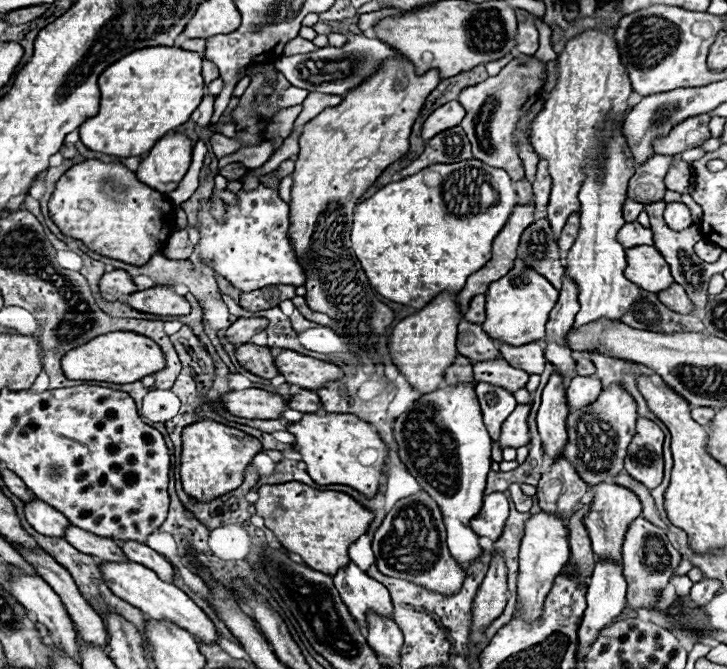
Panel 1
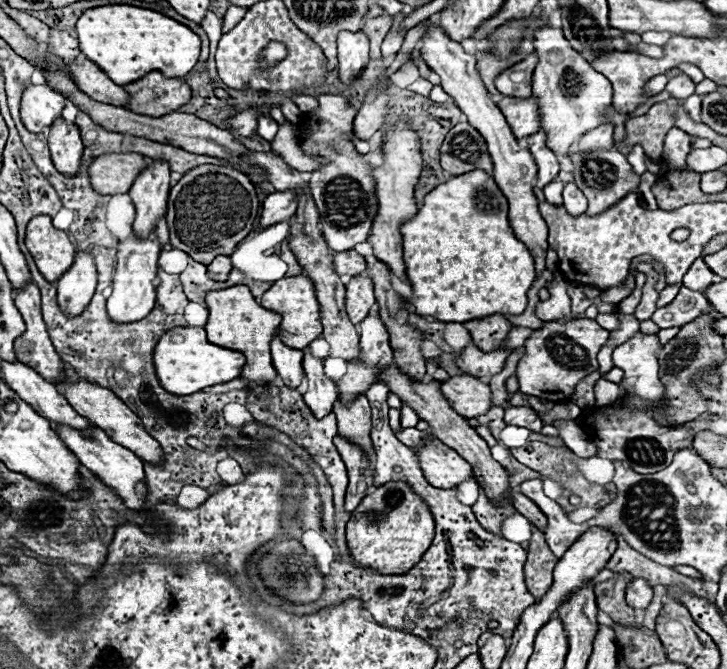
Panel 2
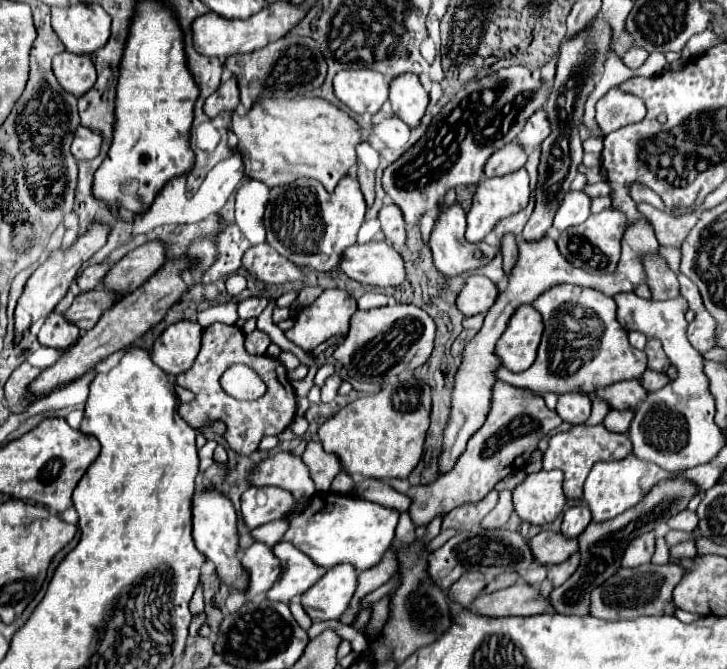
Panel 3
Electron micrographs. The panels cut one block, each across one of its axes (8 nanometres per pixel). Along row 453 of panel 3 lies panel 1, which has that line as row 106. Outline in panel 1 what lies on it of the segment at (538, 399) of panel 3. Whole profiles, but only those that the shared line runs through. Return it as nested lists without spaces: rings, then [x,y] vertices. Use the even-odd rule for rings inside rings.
[[[528,56],[528,60],[524,62],[514,58],[510,64],[504,66],[500,74],[488,76],[484,82],[464,88],[462,94],[458,96],[458,100],[466,108],[466,118],[462,120],[460,126],[466,130],[472,142],[474,158],[486,162],[488,166],[506,170],[514,182],[524,178],[524,164],[518,156],[514,134],[518,130],[518,122],[532,110],[532,106],[540,98],[544,72],[546,64],[532,56]]]

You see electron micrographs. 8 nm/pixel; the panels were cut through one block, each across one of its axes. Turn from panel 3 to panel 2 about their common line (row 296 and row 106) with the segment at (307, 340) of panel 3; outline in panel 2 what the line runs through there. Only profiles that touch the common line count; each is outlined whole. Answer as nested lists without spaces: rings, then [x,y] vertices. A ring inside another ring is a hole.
[[[326,92],[316,94],[316,100],[318,110],[304,112],[298,120],[300,128],[308,130],[298,136],[298,142],[304,152],[318,152],[318,156],[330,160],[328,164],[312,172],[310,190],[320,214],[320,230],[330,250],[334,252],[352,250],[356,244],[366,242],[372,228],[372,220],[378,210],[374,196],[374,178],[370,174],[372,166],[368,166],[364,162],[364,156],[360,156],[354,150],[352,122],[356,110],[350,106],[350,102],[340,94],[326,94]]]

